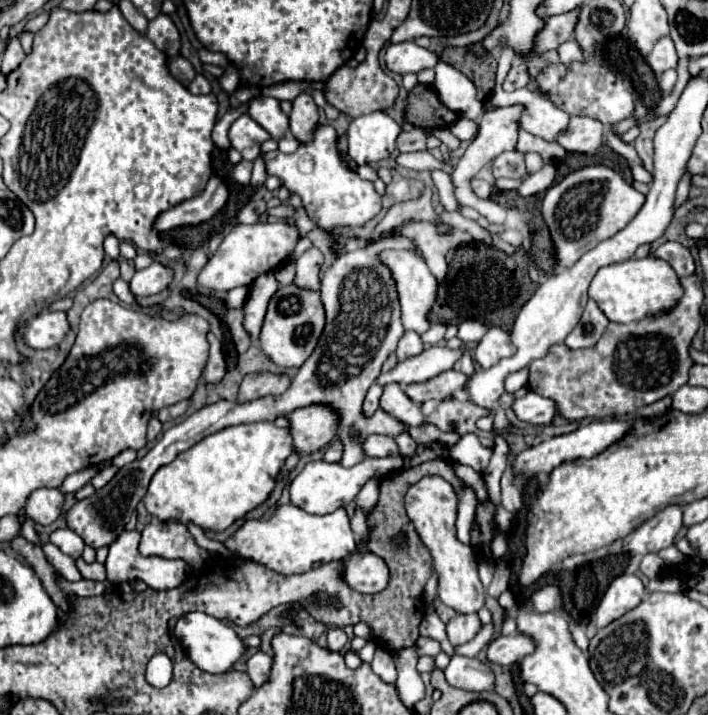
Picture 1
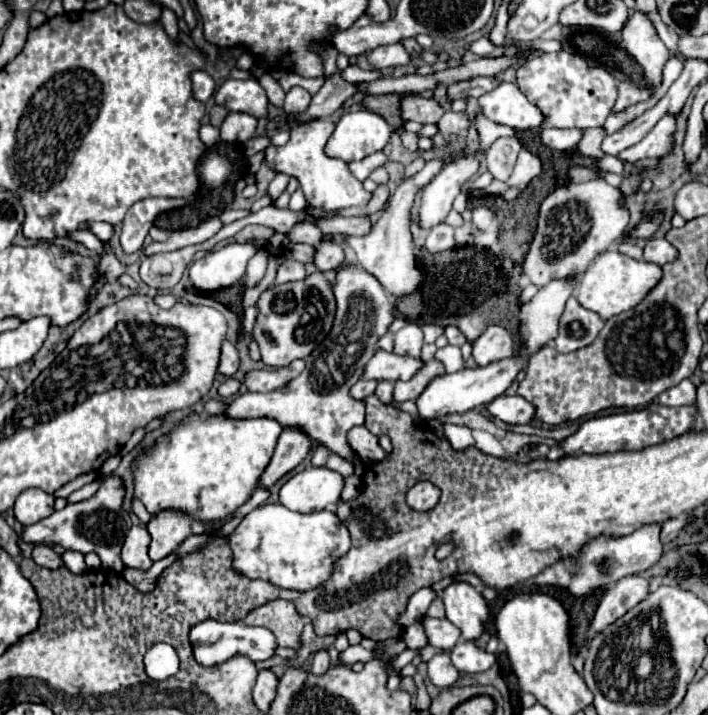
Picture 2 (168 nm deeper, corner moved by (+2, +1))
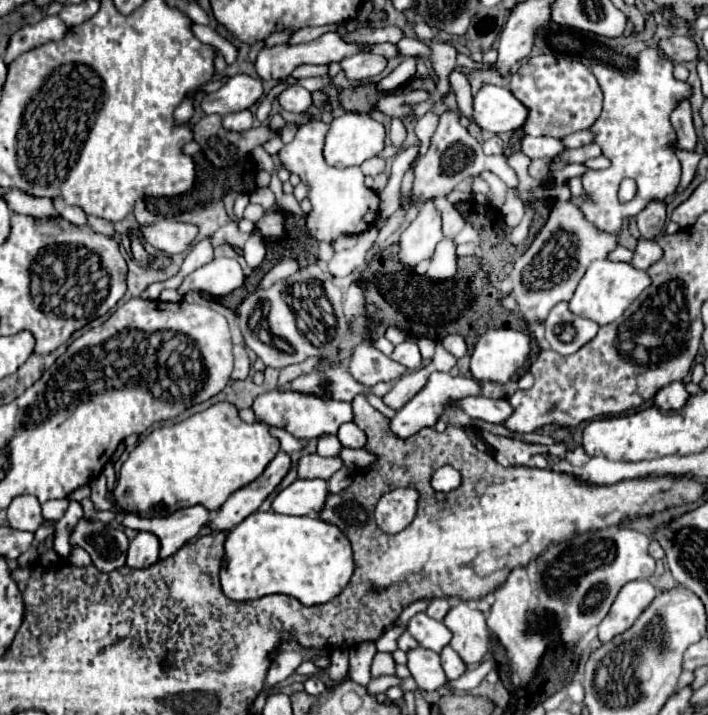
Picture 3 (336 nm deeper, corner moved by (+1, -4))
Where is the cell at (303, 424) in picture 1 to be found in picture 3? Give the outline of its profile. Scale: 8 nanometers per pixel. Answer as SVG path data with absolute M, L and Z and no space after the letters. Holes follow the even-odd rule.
M280 451L264 469L264 473L254 479L252 483L248 483L246 487L234 491L228 501L214 513L212 521L208 523L212 533L220 533L220 531L228 531L234 525L238 525L240 521L244 521L248 515L252 515L262 501L276 489L276 485L282 481L282 477L288 473L290 469L290 457Z

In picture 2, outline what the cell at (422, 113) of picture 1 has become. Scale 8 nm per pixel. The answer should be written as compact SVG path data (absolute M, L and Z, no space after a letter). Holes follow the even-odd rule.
M383 94L383 96L367 96L363 102L371 112L377 112L379 116L383 116L395 130L403 128L405 120L401 118L401 96L397 94Z

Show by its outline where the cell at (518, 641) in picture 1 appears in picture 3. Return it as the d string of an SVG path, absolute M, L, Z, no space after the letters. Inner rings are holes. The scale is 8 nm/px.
M450 645L440 651L440 661L448 679L458 679L466 671L466 665L462 665L462 659L454 653L454 649L450 649Z

